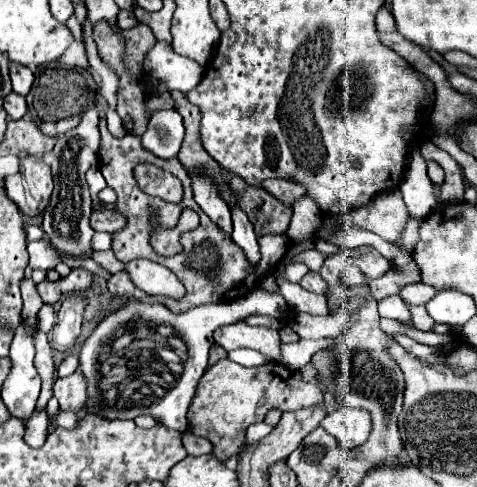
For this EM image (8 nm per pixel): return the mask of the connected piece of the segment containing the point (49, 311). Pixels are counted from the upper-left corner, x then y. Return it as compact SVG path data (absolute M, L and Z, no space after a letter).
M44 304L38 312L38 324L40 324L40 330L44 332L50 332L52 326L54 326L54 306L50 304Z

